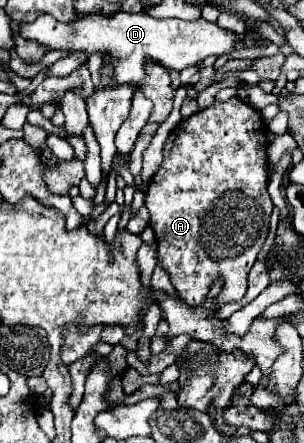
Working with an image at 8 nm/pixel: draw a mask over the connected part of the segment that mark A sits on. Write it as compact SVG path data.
M240 97L216 101L212 107L184 119L164 143L164 161L146 189L150 227L156 233L158 263L168 271L180 299L190 307L204 305L216 279L224 279L216 307L242 301L248 289L248 273L260 253L274 203L268 195L268 125L262 113Z

